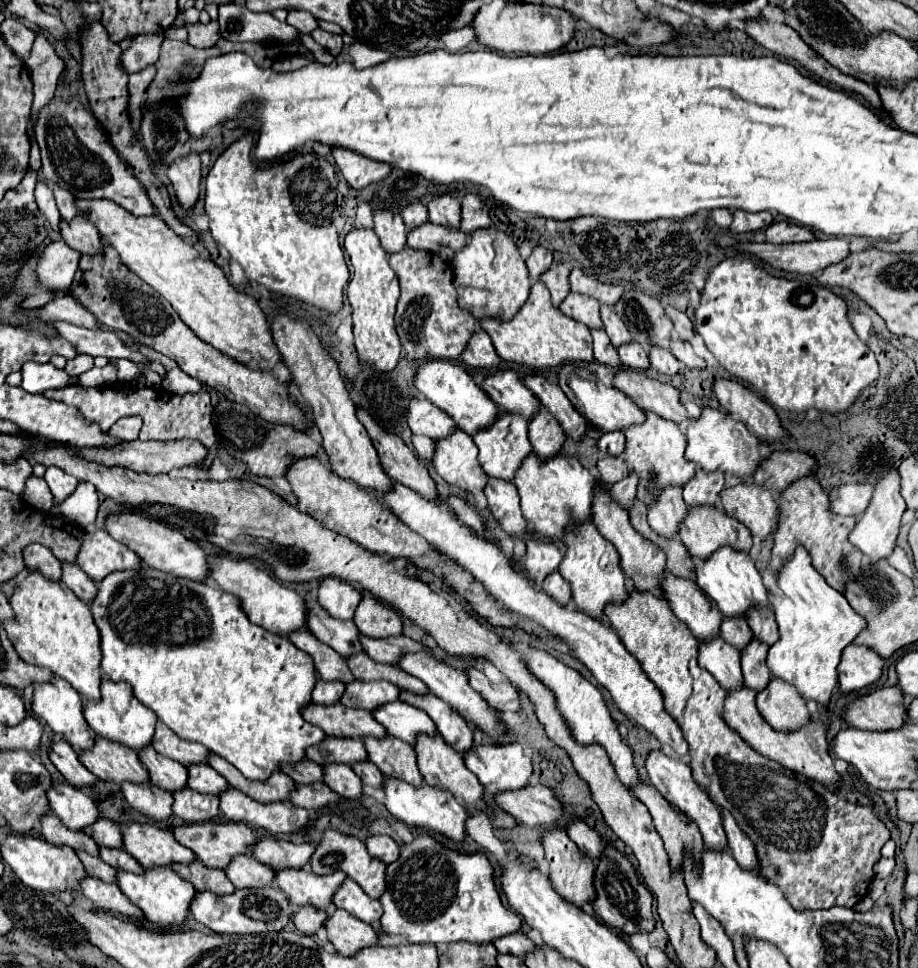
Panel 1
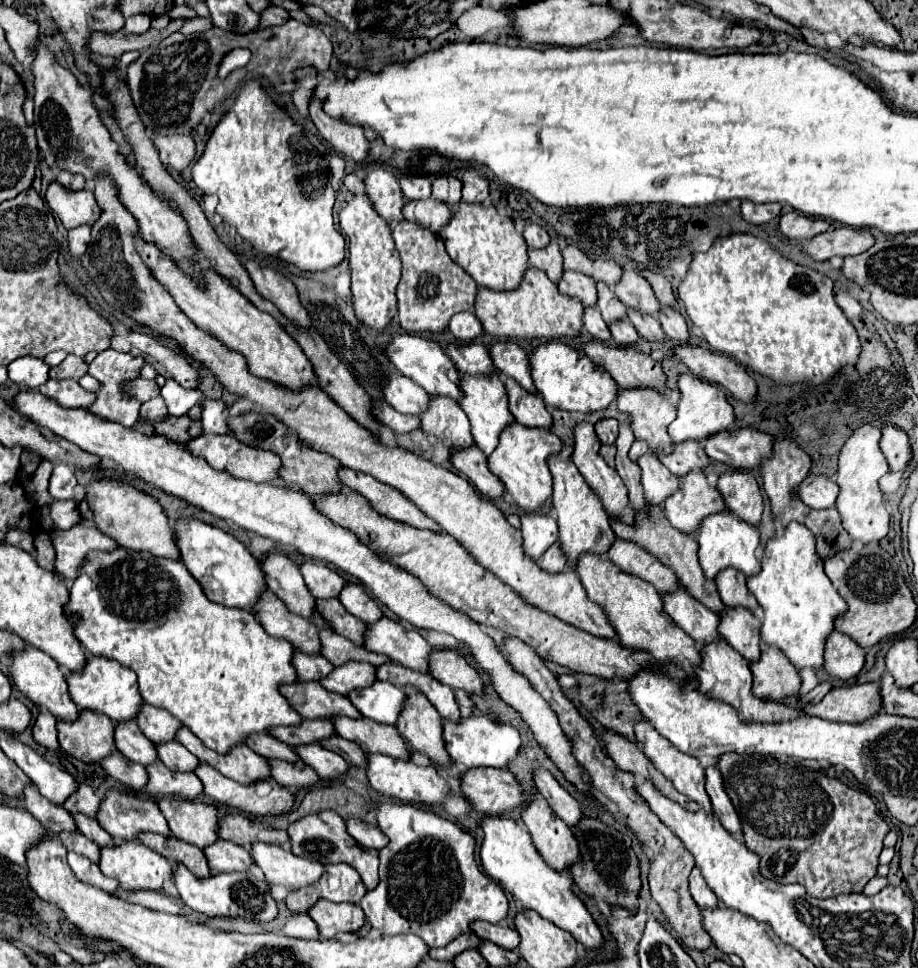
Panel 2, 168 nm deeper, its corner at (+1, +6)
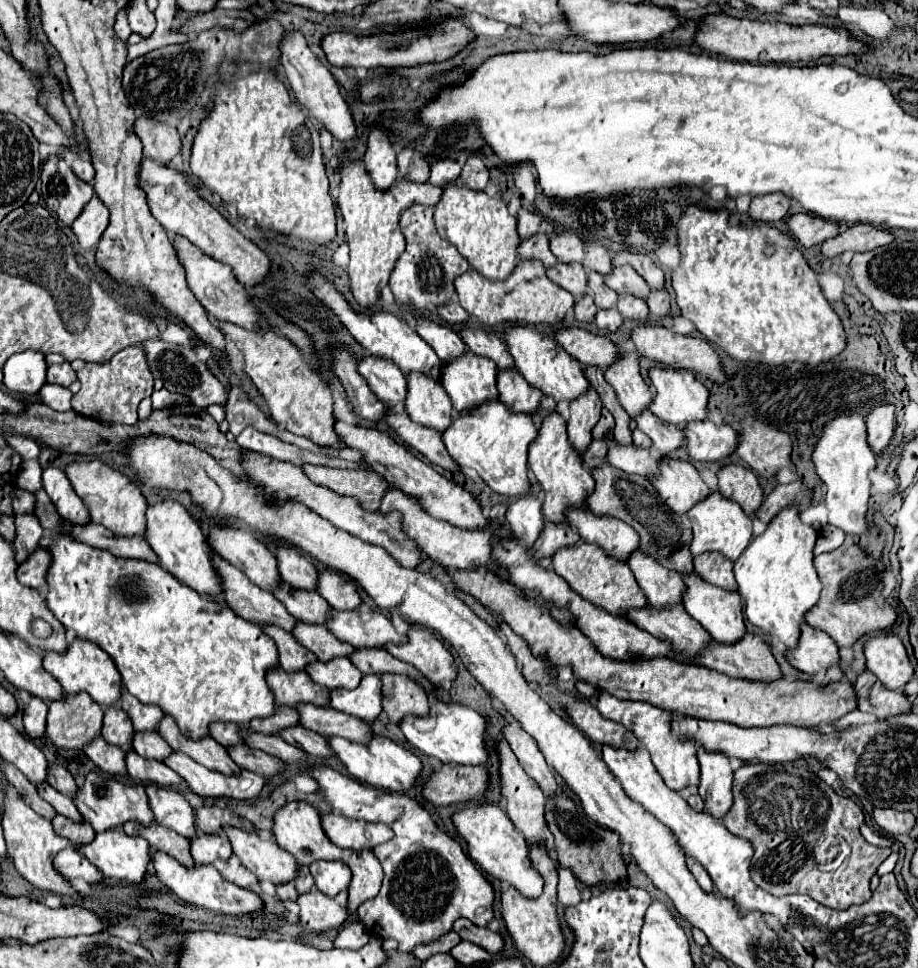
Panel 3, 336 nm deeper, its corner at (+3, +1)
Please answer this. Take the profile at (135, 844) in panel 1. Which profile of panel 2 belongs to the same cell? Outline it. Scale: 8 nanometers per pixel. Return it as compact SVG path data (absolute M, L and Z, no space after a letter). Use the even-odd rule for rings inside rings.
M115 788L107 790L95 818L101 828L119 840L133 840L141 832L157 832L163 836L171 834L157 802L137 792L119 792Z

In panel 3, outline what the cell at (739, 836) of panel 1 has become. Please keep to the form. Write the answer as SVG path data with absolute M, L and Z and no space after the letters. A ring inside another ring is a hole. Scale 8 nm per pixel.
M697 749L697 757L701 765L699 795L705 801L705 811L715 819L723 819L733 807L733 769L729 759L721 753L709 753L705 749Z

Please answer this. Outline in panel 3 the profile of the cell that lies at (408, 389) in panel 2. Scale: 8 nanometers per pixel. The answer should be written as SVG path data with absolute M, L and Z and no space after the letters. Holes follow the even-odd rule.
M363 357L357 365L359 373L369 381L373 393L389 407L403 405L407 399L407 377L391 361L377 357Z

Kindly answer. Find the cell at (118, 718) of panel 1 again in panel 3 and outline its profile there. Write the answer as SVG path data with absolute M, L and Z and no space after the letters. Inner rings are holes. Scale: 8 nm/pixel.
M73 641L73 645L67 647L63 655L59 653L45 653L43 667L61 683L63 691L67 695L77 695L77 693L89 693L91 699L101 705L101 707L111 707L119 703L121 693L123 693L123 683L117 667L113 665L113 659L97 645L91 641Z

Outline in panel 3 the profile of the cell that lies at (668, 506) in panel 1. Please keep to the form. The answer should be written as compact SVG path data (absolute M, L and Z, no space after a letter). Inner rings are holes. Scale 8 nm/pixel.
M615 441L609 443L607 463L619 467L625 473L637 473L641 477L655 477L659 471L657 459L651 455L649 449L637 449L633 445L617 445Z

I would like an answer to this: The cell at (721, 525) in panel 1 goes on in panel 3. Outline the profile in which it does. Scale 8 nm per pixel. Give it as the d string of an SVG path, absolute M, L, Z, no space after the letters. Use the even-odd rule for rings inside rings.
M669 459L659 461L659 469L661 473L653 477L651 483L665 505L669 505L669 509L677 515L689 513L693 505L711 495L711 489L705 485L699 471L691 463Z

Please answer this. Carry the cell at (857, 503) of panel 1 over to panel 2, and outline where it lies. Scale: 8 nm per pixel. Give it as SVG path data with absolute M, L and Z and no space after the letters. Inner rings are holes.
M809 474L797 488L795 488L795 496L801 498L803 504L807 504L809 508L831 508L835 506L839 494L839 486L821 474Z

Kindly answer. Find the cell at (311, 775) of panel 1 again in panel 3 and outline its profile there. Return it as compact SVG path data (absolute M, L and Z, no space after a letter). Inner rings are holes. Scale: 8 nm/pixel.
M211 725L211 735L225 747L237 747L237 745L245 745L245 741L241 739L241 727L239 725Z

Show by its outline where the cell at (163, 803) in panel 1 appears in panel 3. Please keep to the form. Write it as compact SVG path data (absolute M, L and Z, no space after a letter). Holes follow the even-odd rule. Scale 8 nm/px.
M97 737L97 741L91 741L85 749L85 755L107 775L127 775L125 769L125 753L117 749L115 745L105 743L103 737Z

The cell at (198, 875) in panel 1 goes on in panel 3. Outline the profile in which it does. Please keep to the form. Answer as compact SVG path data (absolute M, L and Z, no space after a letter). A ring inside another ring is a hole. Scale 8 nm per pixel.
M129 821L129 823L123 825L123 831L127 835L141 835L143 839L149 841L153 851L167 853L185 867L195 867L195 861L193 861L191 851L189 851L189 839L173 833L171 829L165 829L165 827L157 825L157 823L149 825L149 827L143 827L139 823Z

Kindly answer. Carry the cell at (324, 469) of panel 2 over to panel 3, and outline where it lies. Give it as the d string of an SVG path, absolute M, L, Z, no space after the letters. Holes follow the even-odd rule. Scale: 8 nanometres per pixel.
M305 463L301 467L307 477L339 495L349 495L361 503L365 511L377 511L383 493L389 485L373 471L367 469L341 469L341 467L323 467Z

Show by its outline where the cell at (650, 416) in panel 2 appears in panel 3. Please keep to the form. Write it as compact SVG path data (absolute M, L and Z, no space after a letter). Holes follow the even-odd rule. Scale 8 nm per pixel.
M623 353L617 365L605 371L605 381L615 389L619 405L629 417L641 415L653 401L653 395L639 373L639 359L635 353Z

